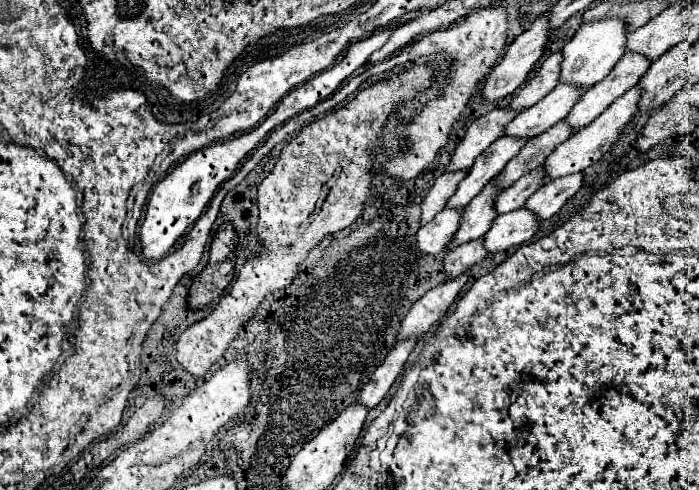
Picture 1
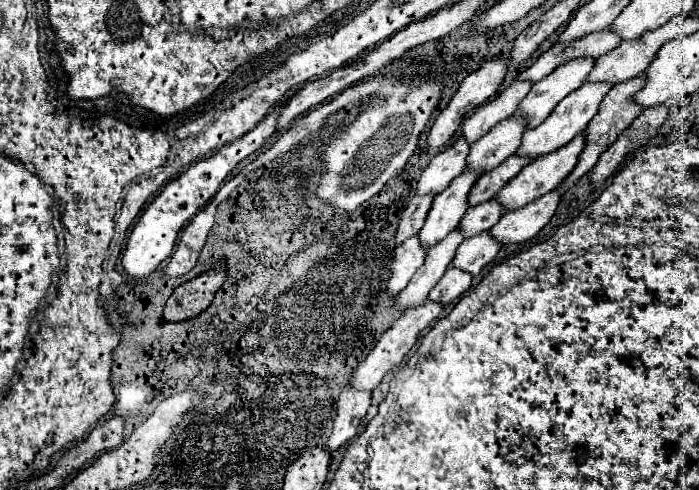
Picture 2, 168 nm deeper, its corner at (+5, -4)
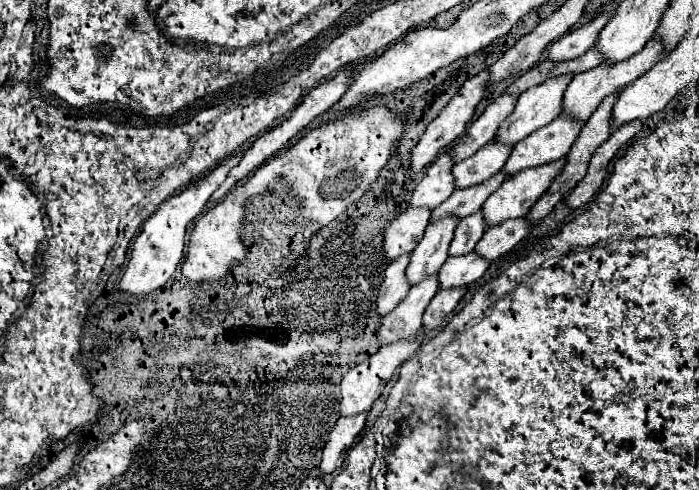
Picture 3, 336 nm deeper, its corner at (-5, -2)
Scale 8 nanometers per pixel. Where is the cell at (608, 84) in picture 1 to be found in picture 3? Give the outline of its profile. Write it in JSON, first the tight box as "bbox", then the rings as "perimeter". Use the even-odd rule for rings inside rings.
{"bbox":[502,117,582,177],"perimeter":[[[568,117],[554,119],[552,123],[534,131],[532,135],[516,143],[516,147],[512,147],[512,153],[508,157],[508,163],[502,167],[502,173],[512,177],[518,171],[562,159],[578,137],[580,127],[582,123],[574,123]]]}

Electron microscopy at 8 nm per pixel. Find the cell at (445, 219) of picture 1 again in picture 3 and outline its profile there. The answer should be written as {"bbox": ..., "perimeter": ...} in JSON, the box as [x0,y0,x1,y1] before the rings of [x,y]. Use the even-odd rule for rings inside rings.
{"bbox":[376,255,410,317],"perimeter":[[[402,255],[400,259],[392,261],[384,271],[384,281],[380,285],[378,297],[376,297],[376,311],[380,317],[388,315],[410,291],[410,283],[406,281],[406,265],[410,261],[410,255]]]}

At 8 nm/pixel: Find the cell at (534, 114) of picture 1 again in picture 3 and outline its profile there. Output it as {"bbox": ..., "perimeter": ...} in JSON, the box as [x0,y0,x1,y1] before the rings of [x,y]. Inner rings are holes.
{"bbox":[452,143,512,189],"perimeter":[[[488,143],[486,147],[480,147],[470,159],[464,159],[452,167],[454,187],[466,189],[484,183],[502,169],[510,151],[512,151],[510,145],[498,145],[498,143]]]}

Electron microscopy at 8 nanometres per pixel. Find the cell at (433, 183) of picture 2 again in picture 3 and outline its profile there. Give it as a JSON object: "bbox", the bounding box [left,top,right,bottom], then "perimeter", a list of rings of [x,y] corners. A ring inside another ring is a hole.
{"bbox":[410,153,454,209],"perimeter":[[[442,153],[428,167],[424,179],[416,185],[416,189],[410,197],[410,207],[434,209],[440,203],[444,203],[454,191],[454,177],[452,177],[450,169],[452,169],[452,159],[448,153]]]}

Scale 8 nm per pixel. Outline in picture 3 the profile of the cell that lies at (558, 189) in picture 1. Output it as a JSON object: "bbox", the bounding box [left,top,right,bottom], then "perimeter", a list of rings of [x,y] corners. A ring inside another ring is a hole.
{"bbox":[474,219,532,259],"perimeter":[[[510,219],[502,225],[490,227],[484,231],[482,239],[476,243],[474,253],[480,253],[484,259],[498,259],[500,255],[508,253],[518,241],[522,241],[530,233],[532,225],[526,219]]]}

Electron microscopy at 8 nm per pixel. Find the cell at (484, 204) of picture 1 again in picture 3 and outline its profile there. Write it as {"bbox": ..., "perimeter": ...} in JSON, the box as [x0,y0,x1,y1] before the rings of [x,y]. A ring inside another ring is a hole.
{"bbox":[374,275,436,345],"perimeter":[[[430,275],[428,279],[424,279],[424,283],[414,285],[402,299],[402,303],[398,303],[398,307],[390,315],[382,317],[382,323],[374,333],[376,341],[380,345],[390,345],[396,341],[414,339],[422,327],[422,313],[428,307],[430,299],[436,295],[436,291],[436,275]]]}

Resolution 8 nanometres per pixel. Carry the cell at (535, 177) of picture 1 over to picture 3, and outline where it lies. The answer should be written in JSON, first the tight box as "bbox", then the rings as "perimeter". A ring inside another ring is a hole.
{"bbox":[448,211,486,255],"perimeter":[[[482,211],[460,219],[460,225],[454,229],[454,239],[450,241],[448,255],[466,255],[474,249],[474,245],[480,241],[480,237],[486,231],[486,223],[482,219]]]}

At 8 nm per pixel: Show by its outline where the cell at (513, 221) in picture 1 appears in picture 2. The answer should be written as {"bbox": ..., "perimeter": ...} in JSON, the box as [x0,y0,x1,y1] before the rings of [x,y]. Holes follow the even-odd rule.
{"bbox":[452,231,502,275],"perimeter":[[[484,231],[484,233],[478,233],[476,237],[466,239],[458,247],[452,265],[468,271],[470,275],[478,275],[484,265],[488,265],[496,259],[500,249],[502,249],[500,241],[496,241],[488,231]]]}

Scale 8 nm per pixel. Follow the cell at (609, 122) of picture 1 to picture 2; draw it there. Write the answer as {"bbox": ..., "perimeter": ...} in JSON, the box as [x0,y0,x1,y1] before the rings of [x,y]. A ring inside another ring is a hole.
{"bbox":[496,131,584,209],"perimeter":[[[584,131],[578,133],[576,139],[572,139],[568,145],[556,149],[554,153],[546,153],[546,155],[540,155],[536,157],[528,167],[524,167],[524,171],[520,171],[506,187],[502,187],[502,191],[496,195],[496,199],[508,209],[518,209],[518,207],[524,207],[526,203],[534,201],[536,197],[560,187],[564,183],[564,179],[568,177],[568,173],[572,173],[572,167],[576,167],[576,161],[580,159],[580,153],[584,151]]]}

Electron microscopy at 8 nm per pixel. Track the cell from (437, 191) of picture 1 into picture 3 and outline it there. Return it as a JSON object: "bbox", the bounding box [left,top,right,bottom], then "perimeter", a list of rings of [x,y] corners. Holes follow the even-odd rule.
{"bbox":[384,209,428,261],"perimeter":[[[406,209],[384,229],[384,251],[388,261],[412,253],[428,227],[428,209]]]}

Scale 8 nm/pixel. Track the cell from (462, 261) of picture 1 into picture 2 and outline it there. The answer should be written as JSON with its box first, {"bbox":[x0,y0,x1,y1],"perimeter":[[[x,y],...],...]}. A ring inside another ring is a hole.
{"bbox":[430,267,472,303],"perimeter":[[[448,267],[444,277],[434,285],[434,289],[430,291],[430,299],[432,301],[440,301],[440,303],[450,303],[458,297],[462,297],[472,285],[472,275],[456,269],[456,267]]]}

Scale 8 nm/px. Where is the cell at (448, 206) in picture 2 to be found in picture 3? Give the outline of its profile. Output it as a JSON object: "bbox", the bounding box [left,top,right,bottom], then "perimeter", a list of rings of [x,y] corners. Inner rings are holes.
{"bbox":[406,217,458,285],"perimeter":[[[446,217],[442,221],[432,223],[426,229],[424,239],[410,255],[410,263],[406,267],[408,283],[416,285],[442,267],[442,263],[448,257],[448,245],[450,245],[450,239],[454,237],[456,225],[458,225],[458,219]]]}

